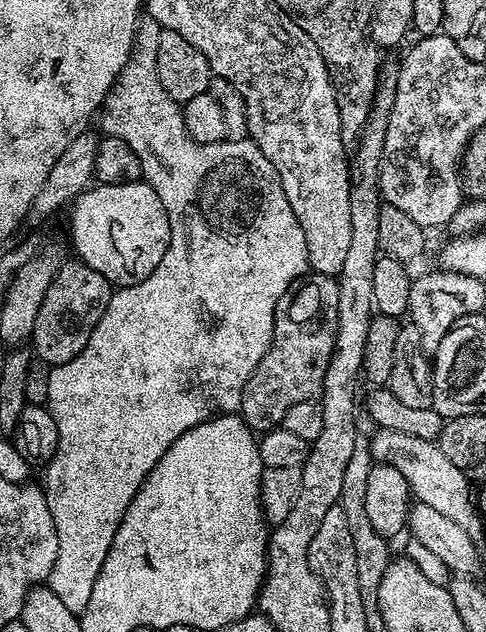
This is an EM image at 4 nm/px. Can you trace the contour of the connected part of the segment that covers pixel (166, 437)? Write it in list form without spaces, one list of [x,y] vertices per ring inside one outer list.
[[[141,17],[136,26],[136,44],[128,63],[118,80],[110,88],[108,98],[104,101],[102,113],[98,118],[105,135],[120,137],[133,149],[135,156],[141,161],[143,181],[149,182],[158,192],[158,200],[162,200],[162,208],[166,208],[166,216],[170,220],[170,244],[166,256],[162,256],[162,264],[133,286],[121,286],[106,304],[106,312],[102,312],[102,320],[90,332],[90,340],[86,340],[86,348],[61,366],[50,369],[50,392],[46,403],[48,410],[54,416],[54,424],[58,424],[58,448],[52,461],[43,471],[44,482],[42,489],[44,499],[50,508],[50,516],[54,520],[54,528],[58,532],[58,560],[54,560],[54,568],[50,572],[46,585],[52,589],[54,596],[70,608],[70,612],[81,615],[86,612],[86,604],[90,600],[90,592],[94,589],[94,580],[98,580],[98,572],[102,572],[102,564],[110,552],[110,544],[114,544],[114,536],[138,492],[138,488],[146,480],[146,476],[166,456],[166,448],[178,440],[190,428],[216,417],[217,414],[234,414],[242,404],[244,386],[250,380],[252,373],[258,368],[262,356],[272,343],[276,312],[285,301],[286,295],[296,283],[309,273],[308,253],[306,252],[306,236],[302,236],[302,224],[298,224],[298,216],[294,216],[294,208],[290,208],[290,200],[286,200],[286,192],[282,188],[282,180],[266,160],[266,156],[256,143],[251,140],[225,140],[214,144],[196,142],[190,135],[184,123],[184,111],[181,103],[175,102],[162,88],[162,80],[158,80],[156,53],[162,27],[152,18]]]

